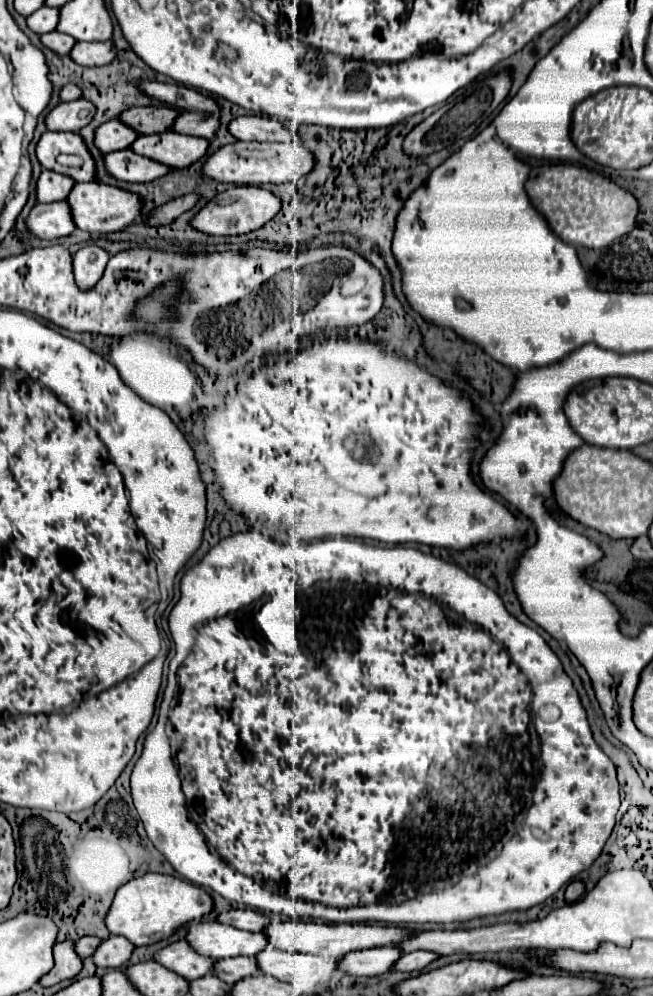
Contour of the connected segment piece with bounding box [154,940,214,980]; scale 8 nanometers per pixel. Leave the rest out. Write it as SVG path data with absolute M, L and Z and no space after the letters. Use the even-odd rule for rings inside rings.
M184 940L172 942L162 950L158 950L154 954L154 962L162 964L164 968L176 972L186 980L210 974L210 966L214 964L212 958L202 958L200 954L194 954L194 950L190 950L190 946Z

